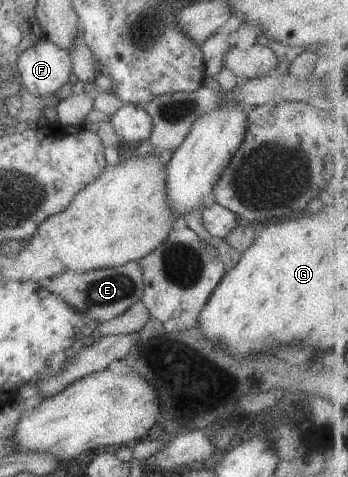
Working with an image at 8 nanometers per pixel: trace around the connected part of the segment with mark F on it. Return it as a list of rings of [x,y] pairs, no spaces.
[[[41,39],[24,49],[16,59],[17,73],[29,95],[53,95],[71,75],[71,59],[66,49]]]

